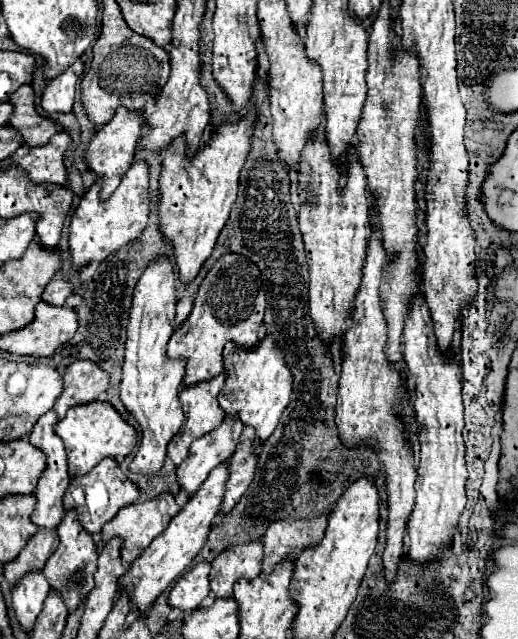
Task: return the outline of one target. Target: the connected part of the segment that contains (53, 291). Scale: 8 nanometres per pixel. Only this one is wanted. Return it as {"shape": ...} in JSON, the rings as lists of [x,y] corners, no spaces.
{"shape":[[[53,278],[53,280],[47,284],[45,292],[43,292],[43,300],[61,306],[61,304],[67,300],[67,296],[73,294],[73,290],[75,290],[73,282],[69,282],[69,280],[65,280],[65,278]]]}

